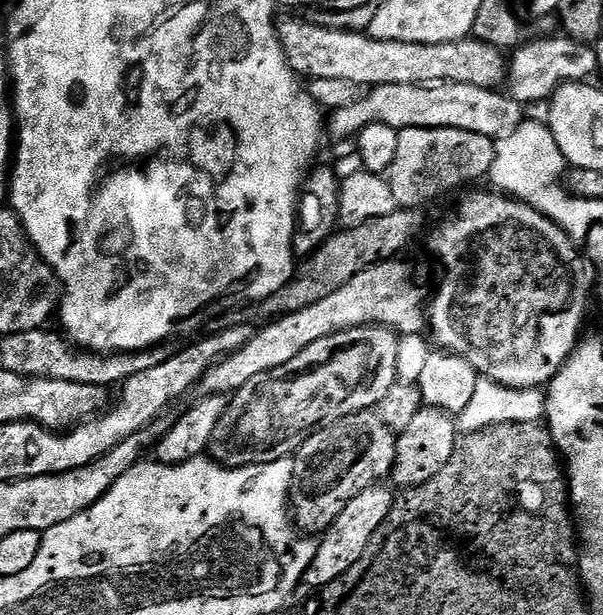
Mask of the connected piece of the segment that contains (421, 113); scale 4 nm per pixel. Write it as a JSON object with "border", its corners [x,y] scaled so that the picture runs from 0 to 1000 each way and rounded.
{"border":[[[716,135],[713,138],[624,138],[604,154],[590,156],[577,171],[554,179],[546,190],[546,216],[556,223],[587,224],[605,207],[635,198],[653,210],[678,207],[745,207],[765,213],[791,213],[816,226],[842,223],[859,203],[867,202],[869,172],[852,164],[839,150],[799,145],[765,135]]]}

